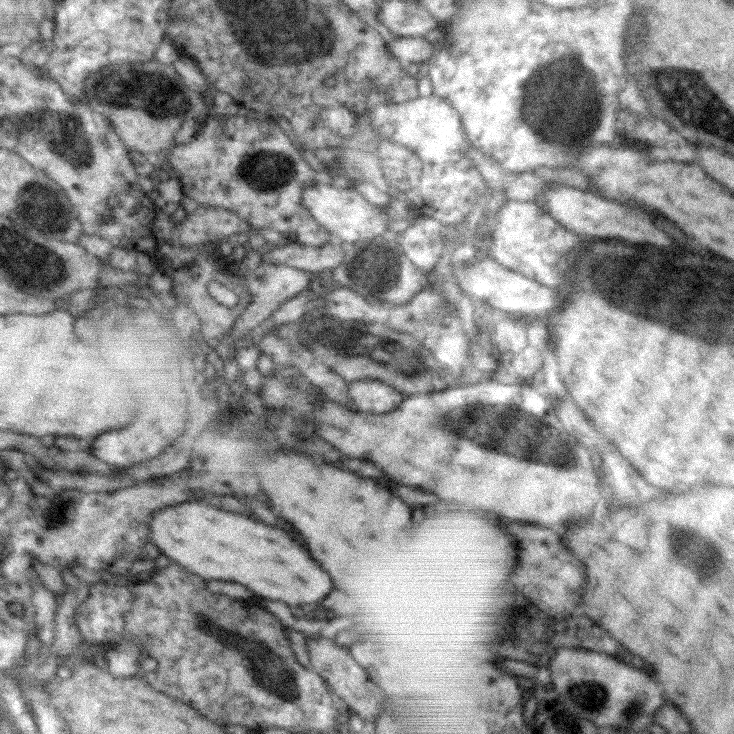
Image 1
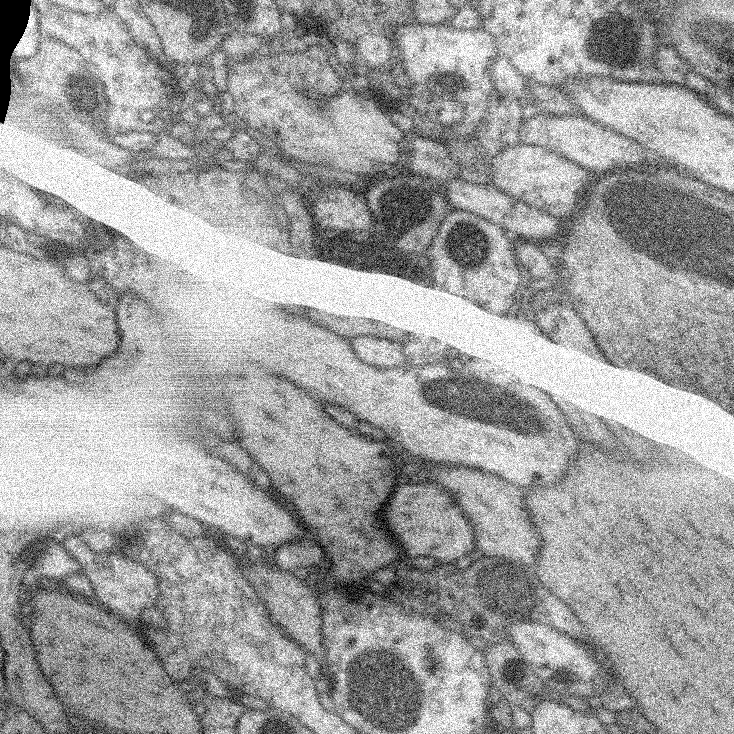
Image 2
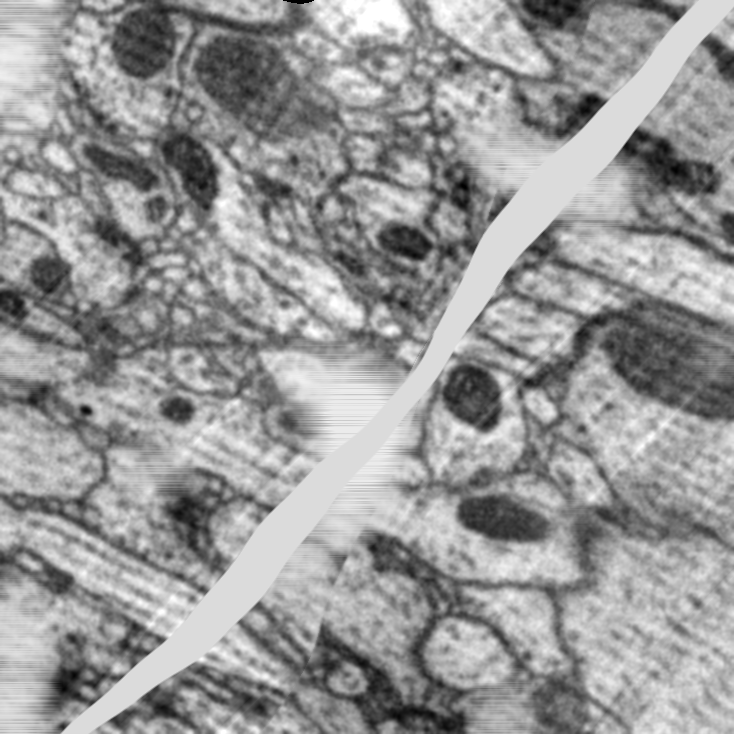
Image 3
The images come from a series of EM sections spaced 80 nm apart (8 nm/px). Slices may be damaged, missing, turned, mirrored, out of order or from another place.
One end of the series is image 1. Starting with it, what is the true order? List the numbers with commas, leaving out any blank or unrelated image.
1, 2, 3

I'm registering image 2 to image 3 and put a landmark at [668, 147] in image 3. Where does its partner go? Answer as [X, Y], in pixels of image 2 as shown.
[672, 3]

